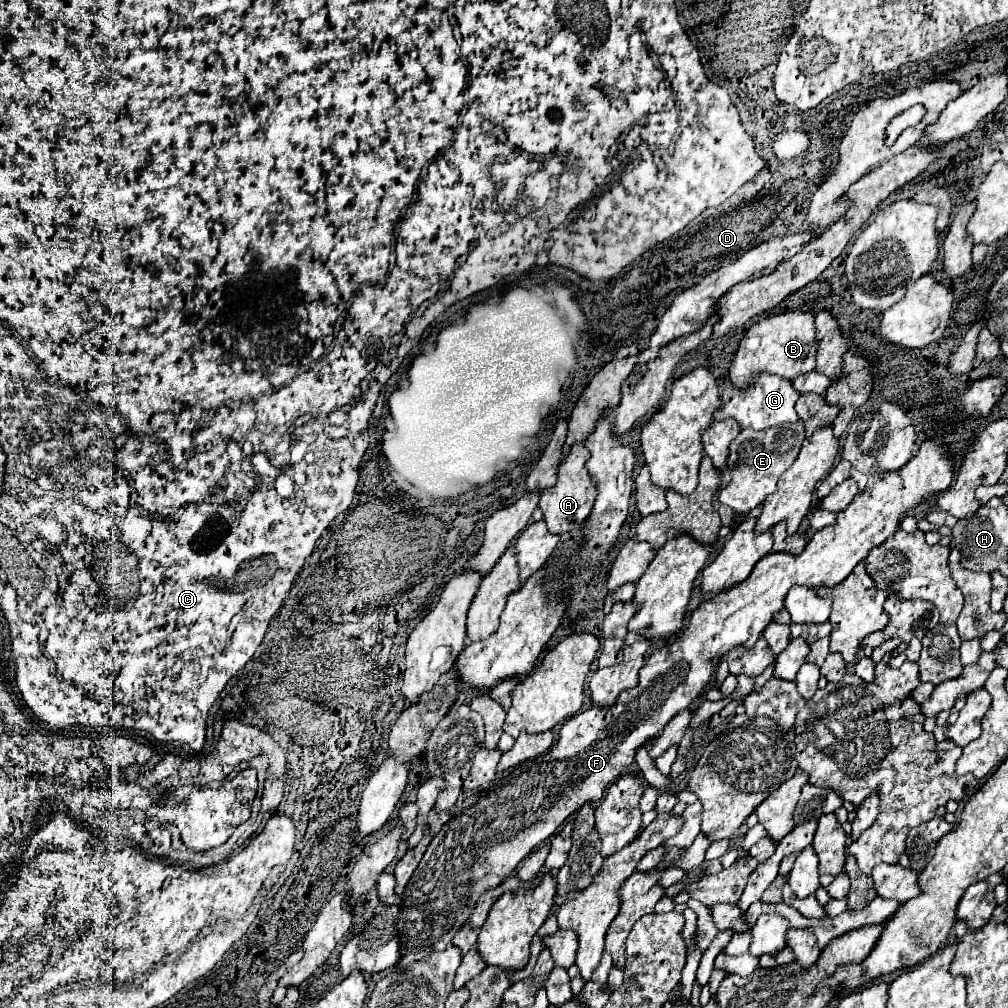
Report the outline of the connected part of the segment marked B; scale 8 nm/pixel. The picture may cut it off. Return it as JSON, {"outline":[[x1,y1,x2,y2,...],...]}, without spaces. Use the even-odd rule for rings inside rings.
{"outline":[[785,311,761,317,755,321,739,343,735,359,729,369,731,383,735,387,745,387,749,377,759,371,767,371,785,379,795,379,815,369,817,337,815,337,815,315,809,311]]}

